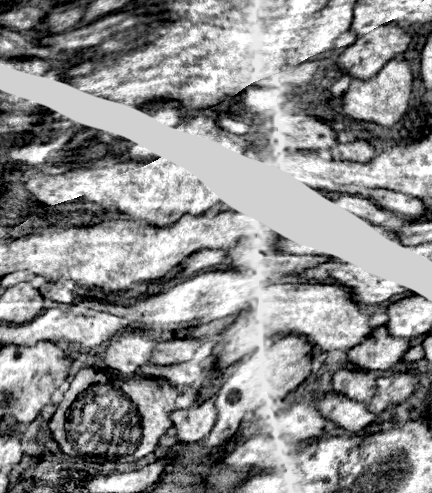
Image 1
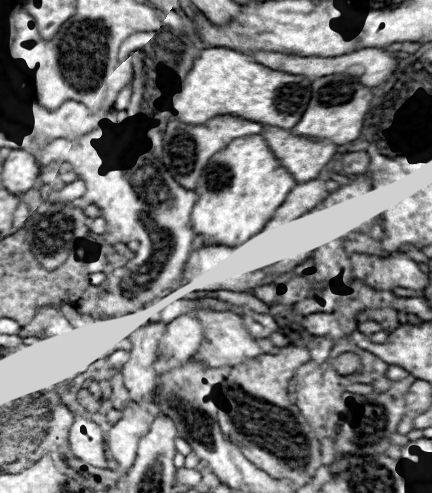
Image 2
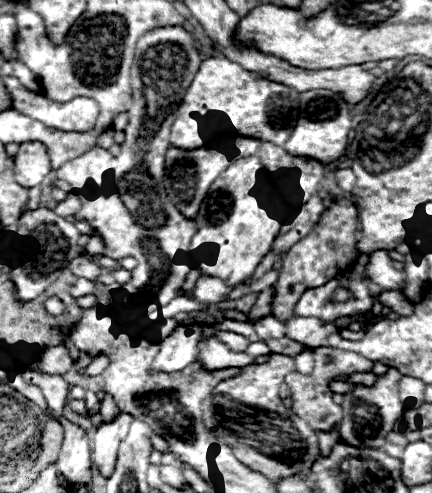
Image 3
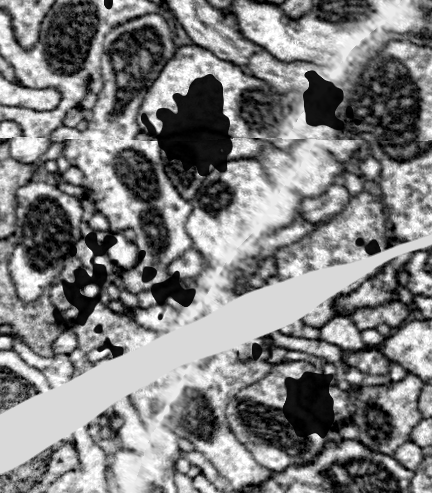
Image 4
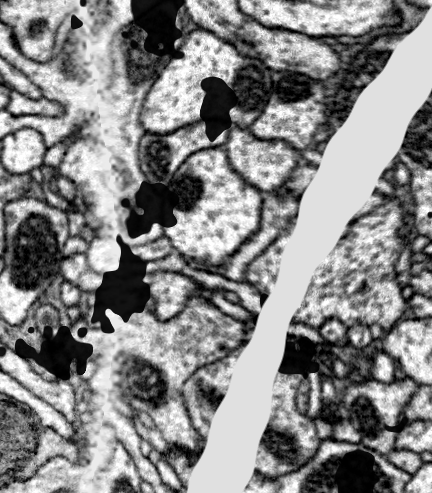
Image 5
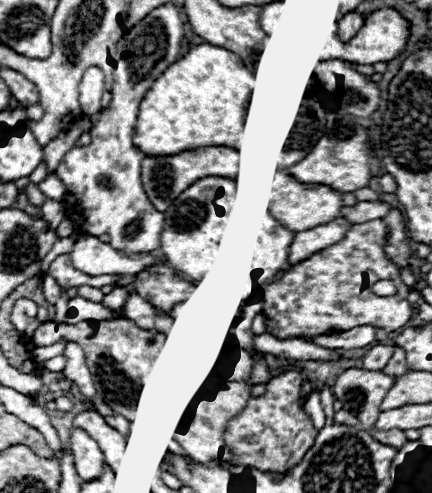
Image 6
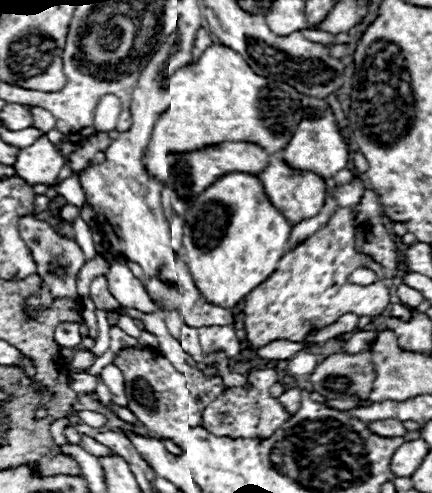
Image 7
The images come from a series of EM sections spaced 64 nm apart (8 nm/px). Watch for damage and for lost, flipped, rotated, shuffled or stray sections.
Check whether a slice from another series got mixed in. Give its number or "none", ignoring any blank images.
1

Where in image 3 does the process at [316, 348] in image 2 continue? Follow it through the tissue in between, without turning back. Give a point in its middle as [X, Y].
[305, 361]

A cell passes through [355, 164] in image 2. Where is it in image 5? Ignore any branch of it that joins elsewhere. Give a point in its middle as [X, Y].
[402, 175]

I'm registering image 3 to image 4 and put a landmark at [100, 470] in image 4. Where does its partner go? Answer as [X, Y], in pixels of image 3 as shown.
[83, 453]

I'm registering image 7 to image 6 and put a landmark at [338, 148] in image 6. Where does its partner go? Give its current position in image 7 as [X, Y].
[316, 128]

